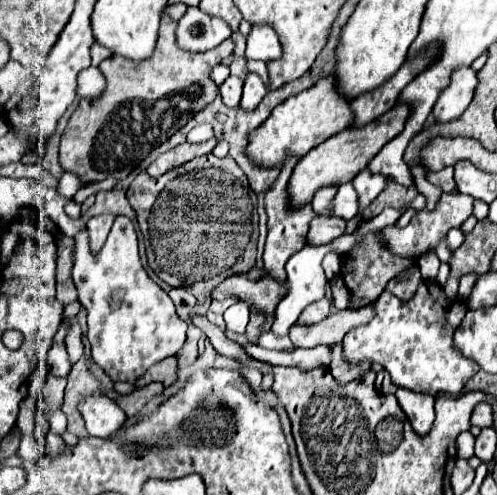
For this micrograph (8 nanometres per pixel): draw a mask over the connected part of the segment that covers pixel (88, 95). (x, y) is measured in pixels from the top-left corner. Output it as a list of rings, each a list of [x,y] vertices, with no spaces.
[[[94,66],[82,70],[78,74],[78,88],[76,88],[76,96],[80,100],[88,100],[88,102],[94,102],[98,100],[98,96],[102,96],[106,88],[106,80],[102,76],[102,72]]]

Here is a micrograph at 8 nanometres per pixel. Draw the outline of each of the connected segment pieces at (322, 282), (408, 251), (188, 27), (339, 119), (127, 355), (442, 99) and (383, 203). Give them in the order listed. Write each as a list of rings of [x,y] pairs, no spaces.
[[[350,234],[350,236],[342,236],[342,238],[336,238],[332,244],[324,246],[324,248],[310,248],[310,246],[304,246],[300,252],[296,252],[288,262],[286,262],[286,274],[288,274],[288,282],[290,282],[290,292],[288,296],[278,304],[276,308],[276,322],[272,324],[272,332],[276,336],[286,336],[289,333],[290,327],[298,320],[302,310],[310,304],[310,302],[316,302],[320,298],[326,296],[326,284],[328,280],[324,278],[324,270],[322,270],[322,258],[324,254],[328,254],[330,250],[336,250],[336,252],[346,252],[350,250],[360,238]]]
[[[450,192],[450,194],[442,194],[442,198],[438,200],[436,208],[432,212],[428,210],[420,210],[414,220],[406,226],[406,228],[398,228],[398,226],[388,226],[382,230],[382,238],[388,246],[390,252],[398,254],[398,256],[414,256],[420,258],[422,254],[434,250],[434,246],[446,236],[446,232],[450,228],[460,228],[470,216],[472,216],[472,206],[474,200],[470,196],[464,196],[460,192]]]
[[[188,8],[186,16],[178,22],[178,44],[182,50],[206,52],[230,36],[232,30],[224,20],[212,18],[200,8]]]
[[[330,74],[318,80],[312,88],[292,96],[290,100],[274,108],[266,124],[262,124],[262,128],[258,128],[258,132],[250,136],[248,152],[250,158],[254,158],[258,164],[270,168],[276,162],[284,162],[288,156],[304,156],[318,142],[324,142],[326,138],[338,134],[340,130],[346,130],[352,122],[354,114],[350,110],[350,100],[336,90],[334,76]]]
[[[126,216],[116,218],[108,234],[108,240],[98,254],[90,252],[86,228],[82,228],[74,236],[72,280],[78,288],[80,304],[88,312],[88,340],[92,348],[92,358],[114,382],[122,380],[134,383],[150,366],[154,366],[156,362],[168,356],[174,356],[182,348],[188,326],[184,320],[178,318],[170,296],[156,282],[152,282],[146,270],[142,268],[140,256],[138,256],[138,240],[136,240],[136,232],[134,232],[130,218]]]
[[[460,66],[450,74],[450,84],[442,90],[434,104],[436,122],[450,122],[464,114],[472,102],[472,92],[476,88],[476,72],[470,66]]]
[[[388,178],[386,190],[384,190],[370,206],[366,206],[366,208],[362,210],[362,218],[364,218],[364,220],[370,220],[372,216],[378,216],[384,208],[404,208],[404,206],[410,204],[416,196],[418,196],[416,186],[404,188],[404,186],[400,186],[400,184],[394,184],[394,182]]]

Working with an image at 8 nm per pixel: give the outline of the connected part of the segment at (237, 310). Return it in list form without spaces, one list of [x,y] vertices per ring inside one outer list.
[[[234,304],[224,312],[224,320],[226,320],[226,328],[238,334],[246,332],[248,320],[250,320],[250,308],[246,308],[246,304]]]

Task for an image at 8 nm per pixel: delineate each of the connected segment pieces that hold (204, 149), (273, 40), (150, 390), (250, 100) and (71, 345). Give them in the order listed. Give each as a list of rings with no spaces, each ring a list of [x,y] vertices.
[[[214,138],[214,140],[208,140],[208,142],[202,142],[202,144],[184,142],[184,144],[176,146],[174,150],[158,156],[158,160],[148,166],[148,174],[154,176],[154,178],[158,178],[158,176],[162,176],[164,172],[168,172],[170,168],[176,168],[176,166],[180,166],[180,164],[184,164],[184,162],[190,162],[190,160],[202,156],[202,154],[210,154],[216,144],[218,144],[216,138]]]
[[[252,24],[246,38],[246,58],[248,60],[276,60],[282,56],[282,46],[270,24]]]
[[[152,382],[152,384],[144,386],[144,388],[136,388],[132,394],[118,396],[118,398],[116,398],[116,404],[124,410],[124,414],[126,414],[128,418],[132,418],[132,416],[136,416],[136,414],[144,408],[144,404],[146,404],[150,398],[158,396],[158,394],[162,392],[162,388],[164,388],[162,384]]]
[[[248,74],[246,76],[246,84],[244,84],[244,94],[242,94],[242,102],[240,108],[244,112],[252,112],[258,108],[258,104],[262,102],[262,98],[266,96],[268,88],[264,86],[264,82],[258,78],[258,74]]]
[[[64,318],[68,324],[70,324],[70,330],[66,334],[66,350],[68,350],[68,356],[70,356],[70,362],[76,364],[82,354],[84,354],[84,344],[82,344],[82,330],[80,330],[80,324],[78,324],[78,318]]]

